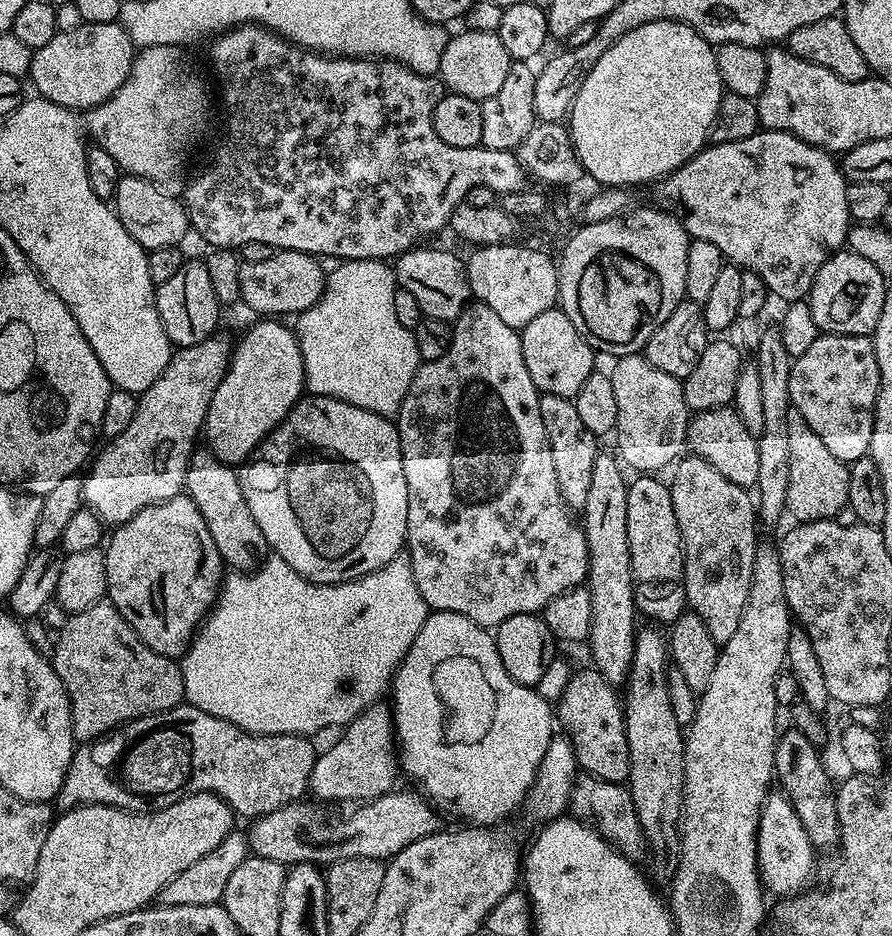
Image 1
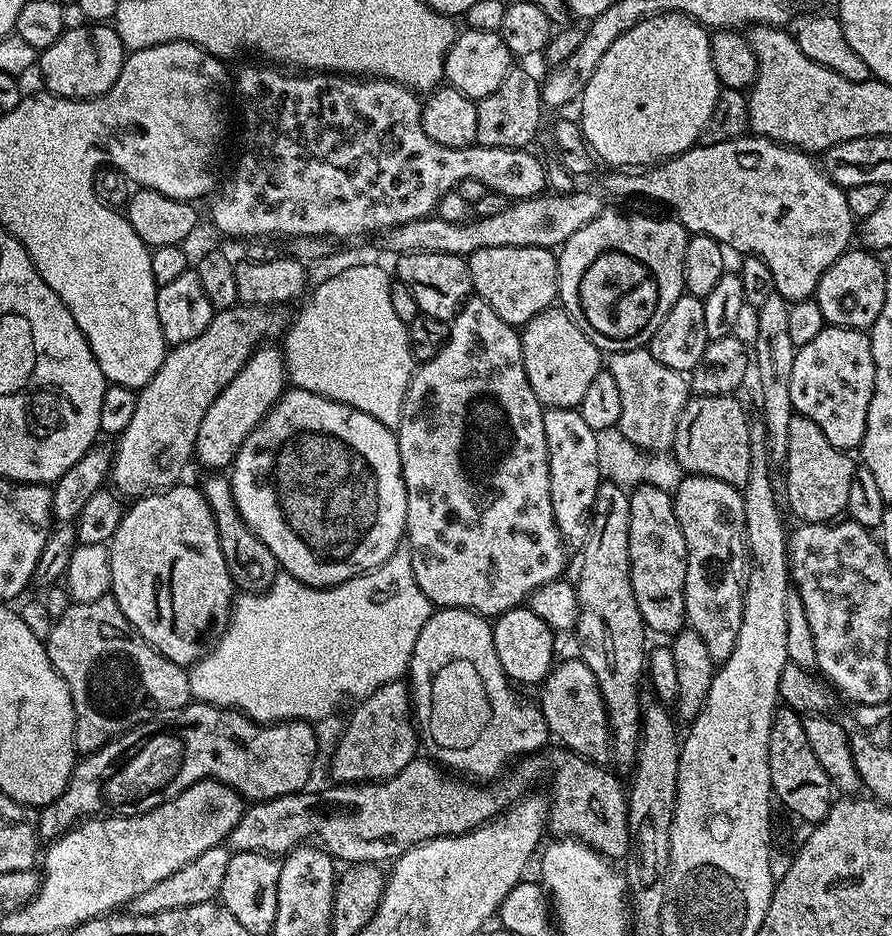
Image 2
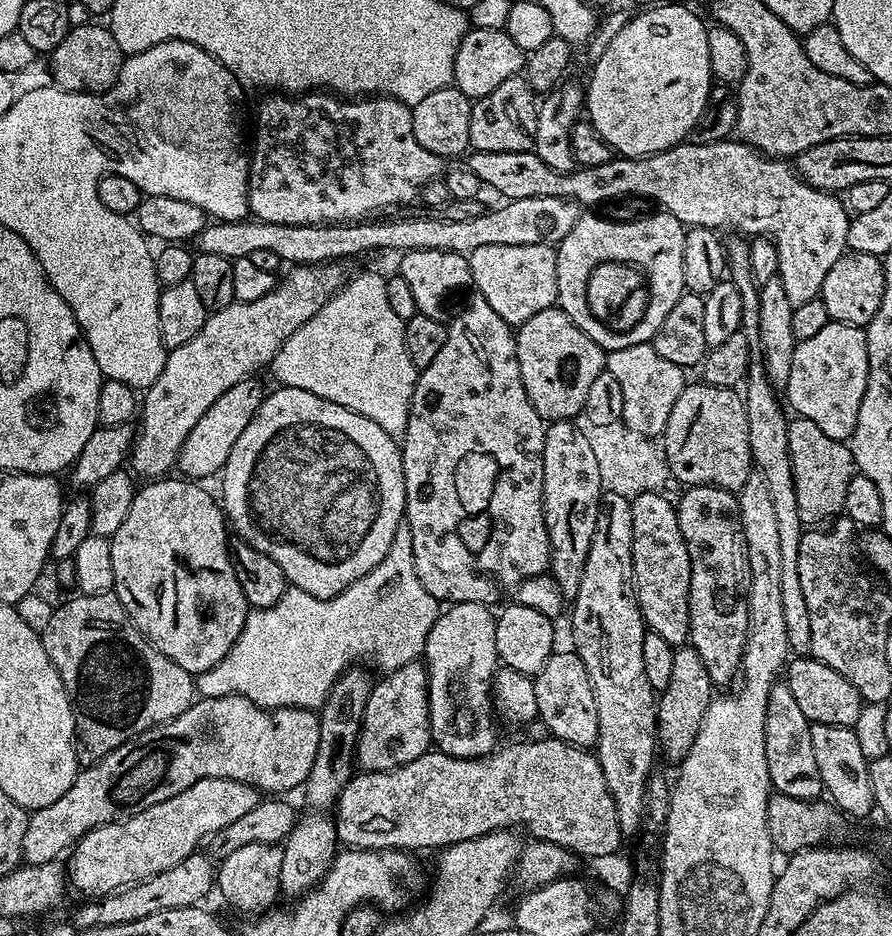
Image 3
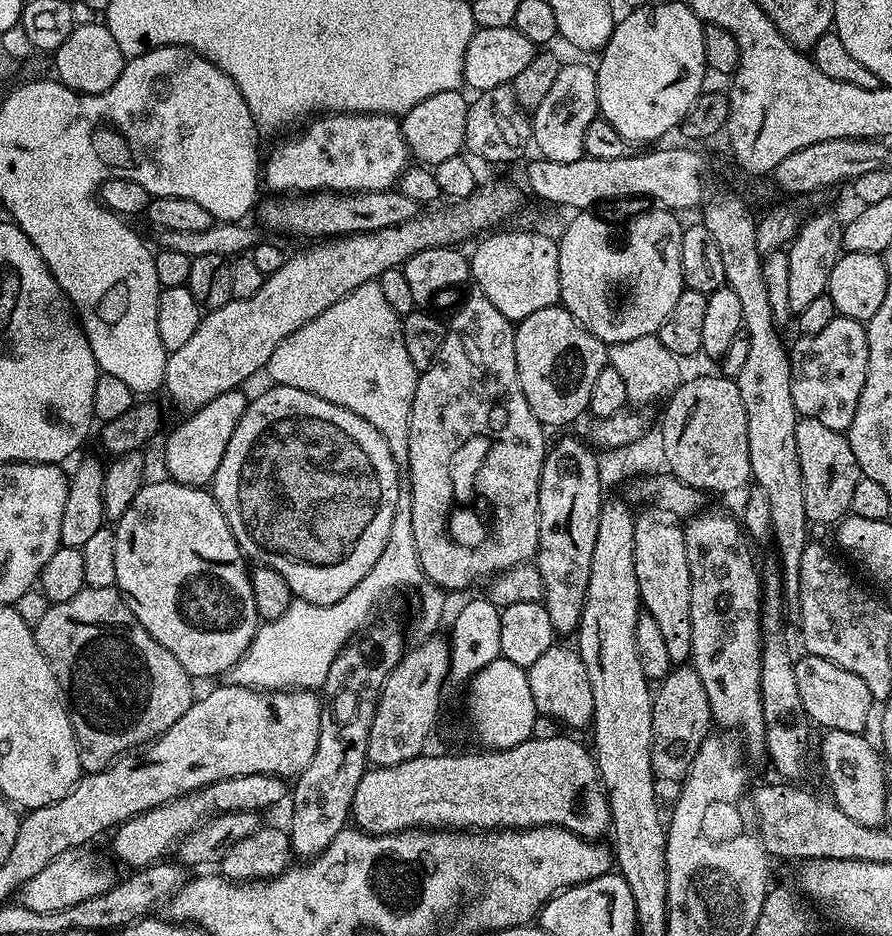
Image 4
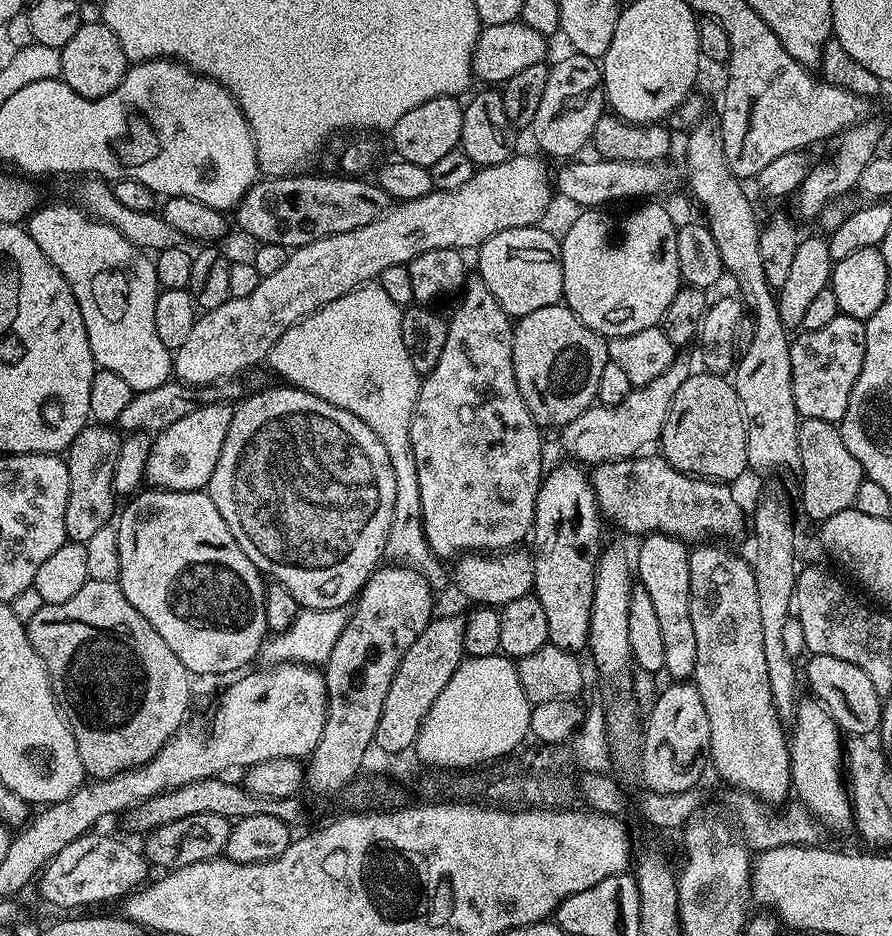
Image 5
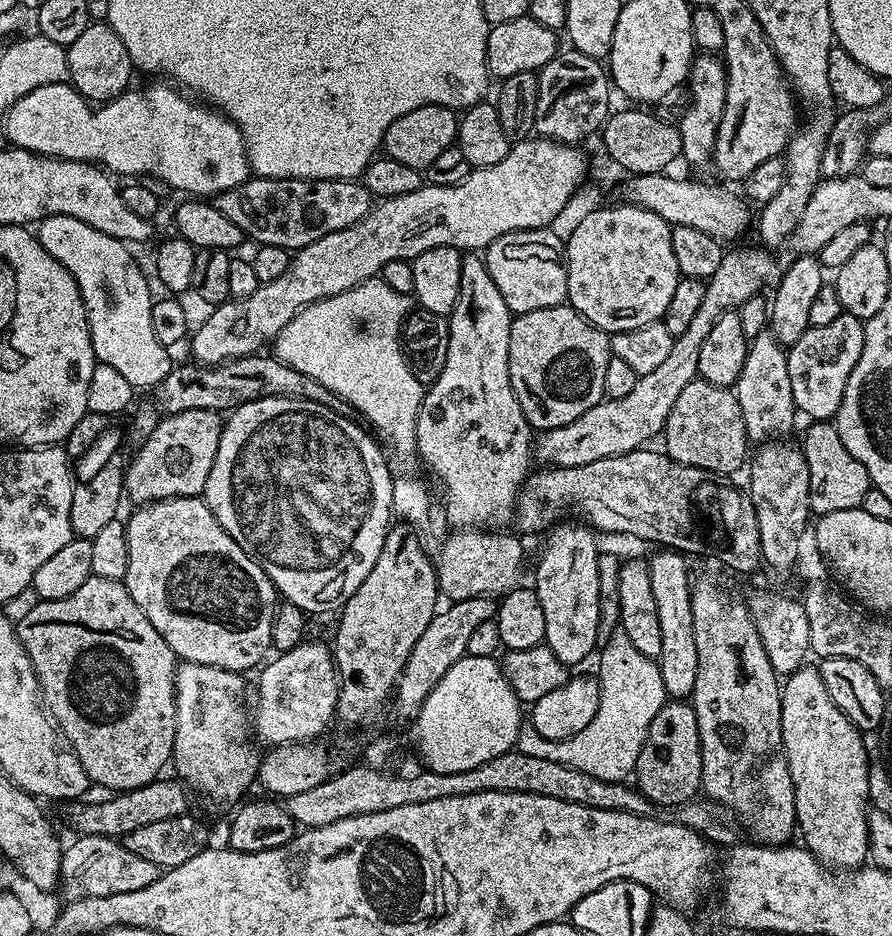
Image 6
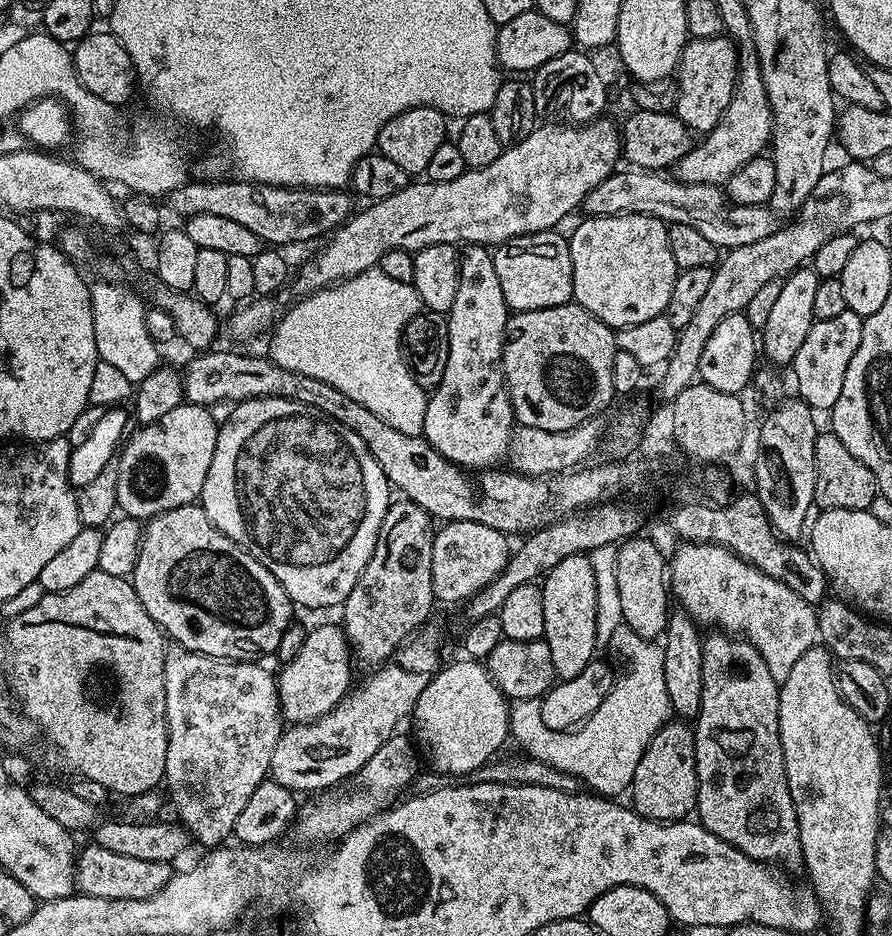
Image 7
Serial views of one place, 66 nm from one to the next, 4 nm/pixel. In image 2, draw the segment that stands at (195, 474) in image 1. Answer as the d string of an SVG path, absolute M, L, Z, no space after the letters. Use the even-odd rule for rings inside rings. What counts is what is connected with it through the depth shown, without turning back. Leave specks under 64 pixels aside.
M212 474L202 491L210 510L214 514L214 526L218 530L218 546L222 546L222 558L226 558L226 566L232 575L233 585L241 593L265 592L274 582L278 565L274 554L270 554L270 546L246 526L242 514L238 514L238 506L234 502L232 482L227 475Z

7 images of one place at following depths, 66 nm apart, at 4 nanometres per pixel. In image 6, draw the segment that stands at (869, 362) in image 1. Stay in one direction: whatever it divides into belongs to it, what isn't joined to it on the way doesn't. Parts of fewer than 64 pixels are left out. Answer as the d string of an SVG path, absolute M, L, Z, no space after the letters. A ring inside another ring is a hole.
M844 312L826 326L810 326L798 342L787 349L790 370L790 390L794 390L797 413L804 412L812 422L828 422L842 406L842 394L846 394L846 382L858 366L864 341L864 321Z

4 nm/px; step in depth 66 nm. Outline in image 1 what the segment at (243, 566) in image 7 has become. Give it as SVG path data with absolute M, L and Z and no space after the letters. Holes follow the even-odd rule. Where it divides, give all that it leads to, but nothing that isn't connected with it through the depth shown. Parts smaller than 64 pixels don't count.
M181 494L161 504L146 506L146 510L138 510L134 518L119 525L113 532L116 533L107 537L103 549L107 599L140 635L142 642L149 644L155 652L173 658L183 657L192 637L212 611L222 583L222 561L214 546L214 538L210 538L210 530L206 530L206 522L202 522L202 514L198 514L198 506L194 506L187 494Z

